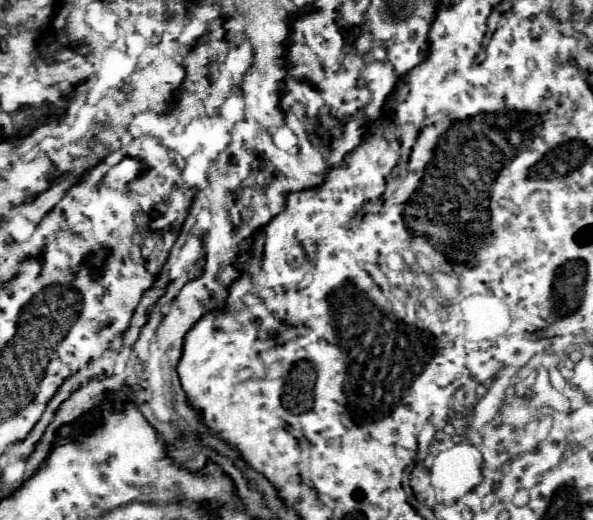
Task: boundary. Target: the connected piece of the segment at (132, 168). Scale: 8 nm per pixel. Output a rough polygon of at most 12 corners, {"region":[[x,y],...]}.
{"region":[[124,157],[110,167],[102,185],[128,187],[146,169],[144,161]]}

